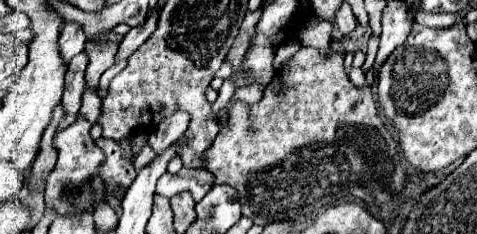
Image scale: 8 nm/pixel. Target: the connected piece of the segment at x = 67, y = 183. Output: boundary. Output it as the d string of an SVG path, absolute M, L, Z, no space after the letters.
M77 116L75 124L67 126L65 130L57 132L53 136L53 148L59 152L55 172L49 176L49 184L45 190L45 202L51 206L57 214L67 214L67 212L79 212L79 208L87 208L87 204L95 204L91 190L89 190L89 178L99 174L97 166L103 162L103 152L97 148L89 134L89 120L83 116Z

